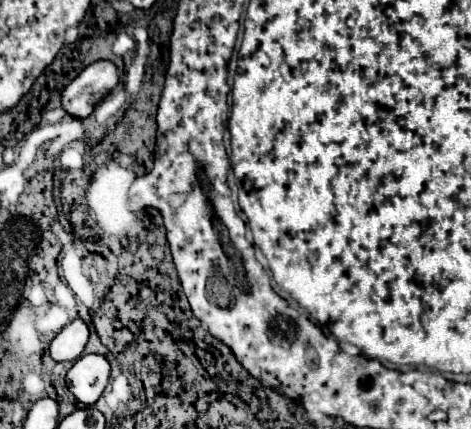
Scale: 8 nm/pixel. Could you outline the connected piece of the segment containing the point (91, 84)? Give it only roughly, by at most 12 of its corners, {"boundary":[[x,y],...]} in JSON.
{"boundary":[[110,60],[84,68],[62,92],[70,116],[86,118],[120,82]]}

